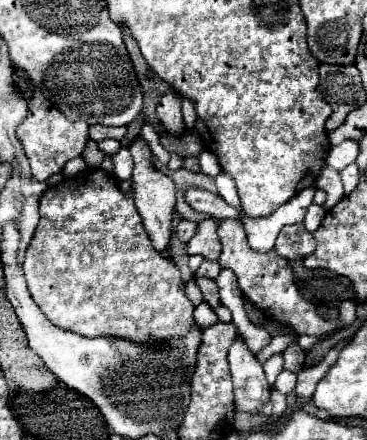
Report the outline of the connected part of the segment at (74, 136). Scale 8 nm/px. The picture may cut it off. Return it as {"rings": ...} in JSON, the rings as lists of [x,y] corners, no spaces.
{"rings":[[[34,89],[32,99],[28,101],[28,115],[26,119],[22,119],[22,123],[16,127],[16,137],[22,143],[30,169],[32,169],[32,177],[36,181],[46,181],[48,177],[60,173],[64,169],[64,165],[74,159],[80,157],[86,143],[88,143],[88,123],[82,121],[68,121],[54,105],[50,105],[42,91]]]}

